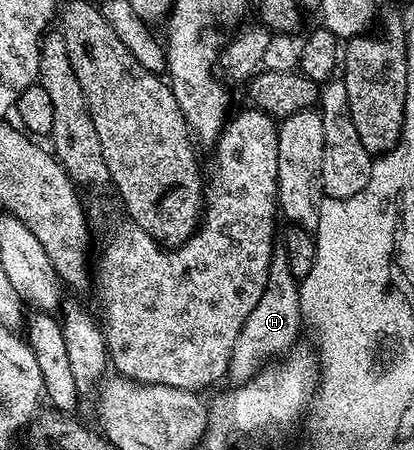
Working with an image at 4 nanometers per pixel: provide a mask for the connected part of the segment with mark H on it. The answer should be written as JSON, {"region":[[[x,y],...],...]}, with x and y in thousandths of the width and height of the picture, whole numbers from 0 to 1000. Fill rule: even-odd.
{"region":[[[664,556],[633,664],[606,691],[568,756],[551,809],[553,840],[565,842],[568,853],[587,853],[616,838],[638,809],[693,787],[717,764],[713,758],[725,740],[725,722],[729,731],[732,718],[720,620],[696,596],[696,576],[686,558]]]}

